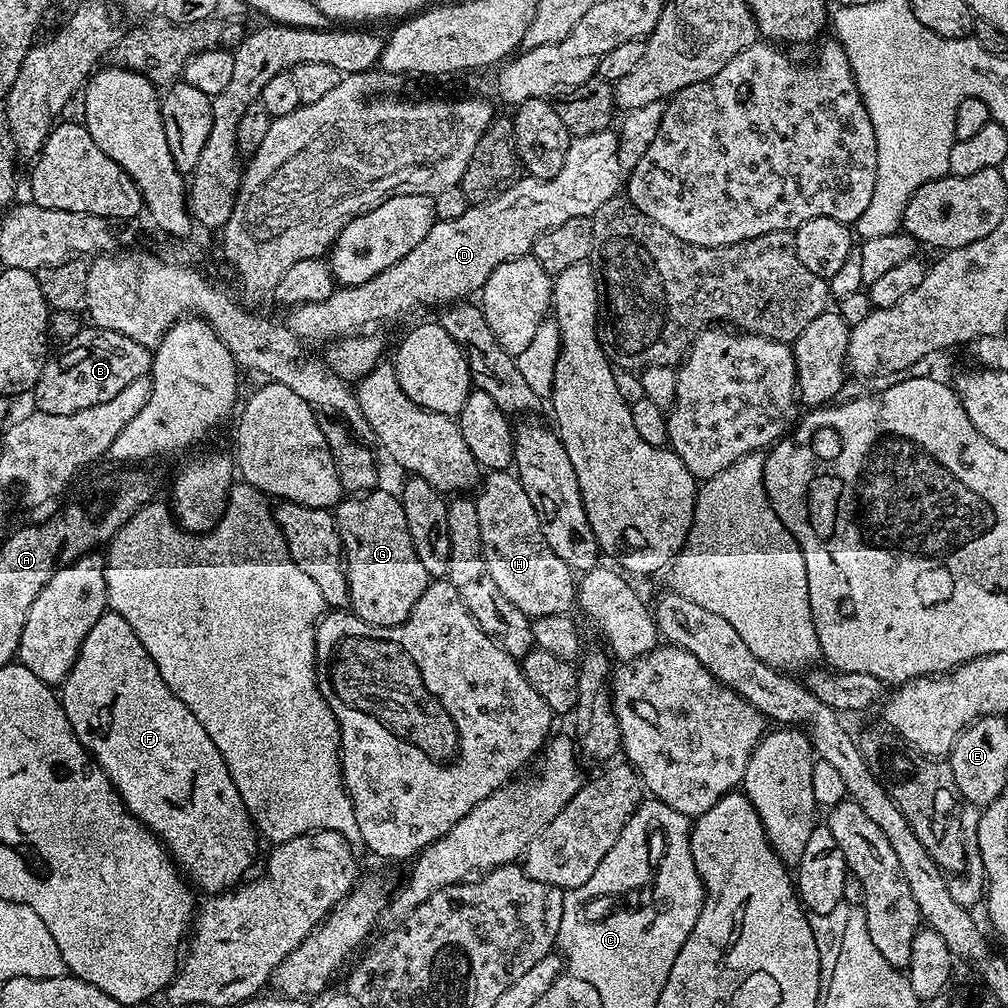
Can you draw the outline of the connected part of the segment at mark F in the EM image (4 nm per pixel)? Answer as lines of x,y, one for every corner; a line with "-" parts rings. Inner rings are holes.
108,610
94,622
58,695
80,745
108,775
128,813
167,849
193,889
219,894
245,879
244,871
256,856
258,832
242,802
242,794
238,794
238,786
234,786
218,746
210,742
210,734
202,730
198,718
162,682
158,666
154,666
146,646
138,642
126,618

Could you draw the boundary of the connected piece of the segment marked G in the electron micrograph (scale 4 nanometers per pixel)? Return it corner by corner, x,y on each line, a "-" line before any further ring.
380,491
341,499
334,508
334,517
344,547
352,615
371,628
393,628
406,622
414,602
427,590
430,577
418,562
418,554
414,554
399,495

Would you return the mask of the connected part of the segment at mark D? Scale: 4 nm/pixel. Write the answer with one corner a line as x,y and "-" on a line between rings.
612,130
569,139
566,162
562,162
562,170
554,178
539,180
521,175
521,180
513,179
494,199
469,206
462,218
450,222
437,220
430,234
406,258
394,262
382,274
374,274
370,282
349,284
332,291
330,298
322,302
287,309
288,329
304,342
331,342
371,329
371,324
392,320
419,304
434,304
438,300
460,302
471,297
471,292
479,293
498,265
529,255
534,242
546,230
554,230
554,226
562,226
562,222
575,216
590,218
602,202
617,195
616,187
622,184
622,176
616,173
617,139

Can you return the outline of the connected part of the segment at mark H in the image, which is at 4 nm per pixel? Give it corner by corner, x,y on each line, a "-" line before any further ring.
511,471
488,472
475,493
478,530
482,534
482,554
494,586
529,618
571,613
576,604
574,573
542,538
538,514
526,498
520,481

